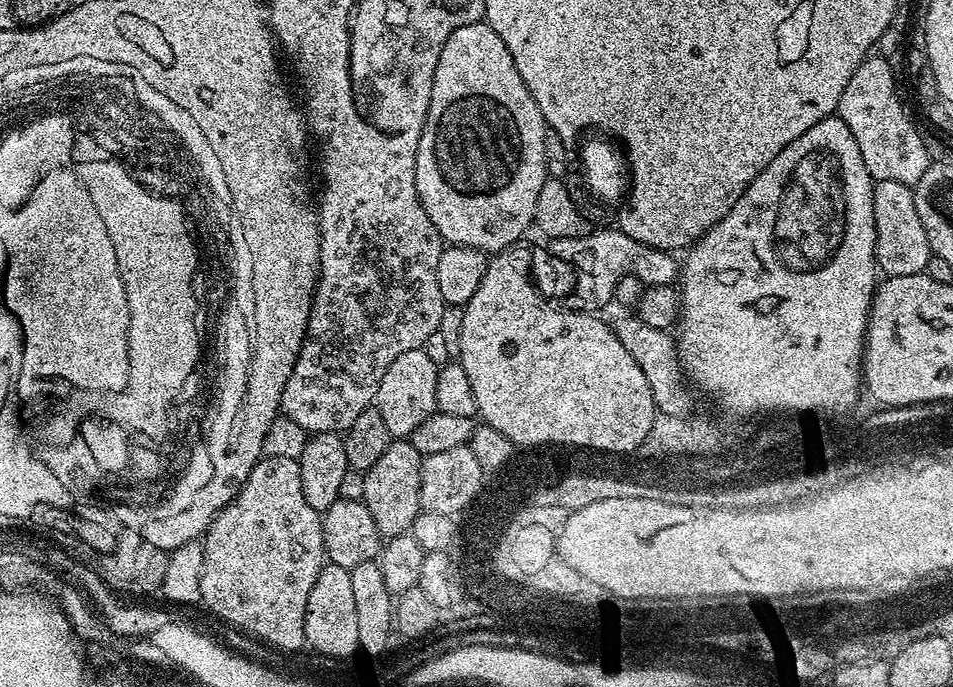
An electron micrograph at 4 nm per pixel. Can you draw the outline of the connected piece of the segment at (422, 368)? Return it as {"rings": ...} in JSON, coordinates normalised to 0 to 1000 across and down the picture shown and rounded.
{"rings":[[[435,507],[434,509],[426,509],[426,515],[422,515],[413,527],[409,527],[405,544],[401,544],[401,556],[397,562],[392,591],[397,597],[397,603],[401,603],[401,610],[405,613],[405,626],[409,626],[412,638],[431,636],[432,629],[439,626],[439,620],[443,620],[443,614],[447,614],[447,608],[451,608],[451,603],[460,598],[458,591],[459,540],[460,531],[456,524],[451,521],[451,515],[446,512],[444,507]]]}

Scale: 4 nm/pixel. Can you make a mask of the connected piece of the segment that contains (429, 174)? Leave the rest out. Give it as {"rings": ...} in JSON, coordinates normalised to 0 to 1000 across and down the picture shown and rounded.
{"rings":[[[511,32],[481,38],[472,55],[464,67],[464,79],[460,79],[460,102],[455,102],[455,131],[451,143],[449,175],[445,179],[443,201],[437,226],[434,265],[439,277],[439,288],[455,329],[460,335],[463,351],[481,361],[499,361],[509,370],[519,370],[538,360],[537,355],[553,332],[560,326],[560,300],[565,300],[565,277],[569,277],[573,255],[571,243],[571,192],[573,182],[569,160],[565,160],[565,148],[556,137],[552,119],[548,119],[548,108],[544,108],[544,96],[539,96],[539,84],[535,73],[531,73],[531,61],[523,55],[523,49]]]}

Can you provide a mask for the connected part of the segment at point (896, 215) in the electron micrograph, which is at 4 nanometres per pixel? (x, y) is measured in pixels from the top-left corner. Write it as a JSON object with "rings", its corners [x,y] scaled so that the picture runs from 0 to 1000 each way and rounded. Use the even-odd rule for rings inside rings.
{"rings":[[[921,262],[916,266],[915,281],[920,392],[929,403],[966,400],[978,374],[978,360],[976,346],[972,346],[972,329],[967,329],[967,317],[963,317],[963,300],[959,300],[958,269]]]}

